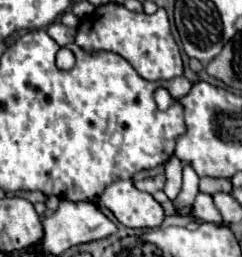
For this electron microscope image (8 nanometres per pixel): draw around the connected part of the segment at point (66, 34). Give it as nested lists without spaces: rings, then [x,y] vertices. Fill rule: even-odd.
[[[60,21],[52,23],[46,33],[48,33],[58,45],[62,45],[62,47],[68,45],[68,43],[72,43],[74,37],[76,37],[76,29],[74,29],[74,27],[66,27],[66,25],[62,25]]]

